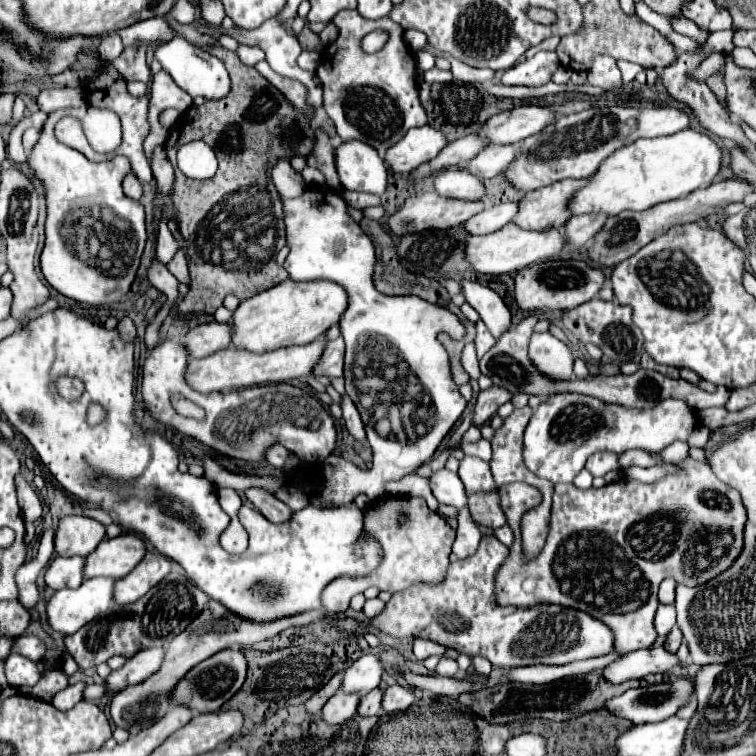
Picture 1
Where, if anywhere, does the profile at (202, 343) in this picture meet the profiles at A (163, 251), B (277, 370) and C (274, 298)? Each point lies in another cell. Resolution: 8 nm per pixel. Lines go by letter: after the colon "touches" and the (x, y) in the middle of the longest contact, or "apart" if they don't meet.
A: apart
B: touches (210, 353)
C: touches (230, 334)

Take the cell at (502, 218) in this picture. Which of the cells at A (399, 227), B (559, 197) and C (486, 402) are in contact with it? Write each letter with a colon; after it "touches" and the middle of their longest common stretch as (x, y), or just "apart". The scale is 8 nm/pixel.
A: touches (473, 214)
B: touches (514, 213)
C: apart

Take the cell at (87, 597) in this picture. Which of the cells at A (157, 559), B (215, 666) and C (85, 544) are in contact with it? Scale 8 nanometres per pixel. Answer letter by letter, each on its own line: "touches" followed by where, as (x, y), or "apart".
A: touches (112, 592)
B: apart
C: apart

